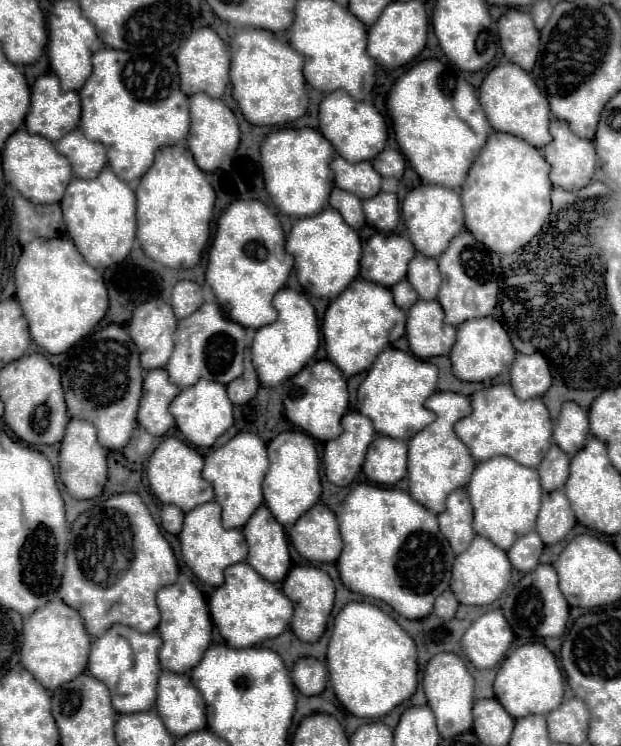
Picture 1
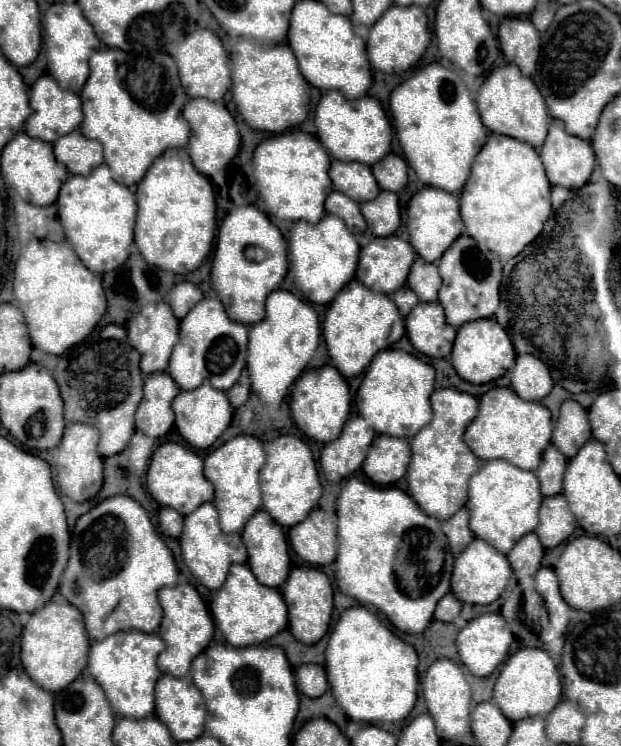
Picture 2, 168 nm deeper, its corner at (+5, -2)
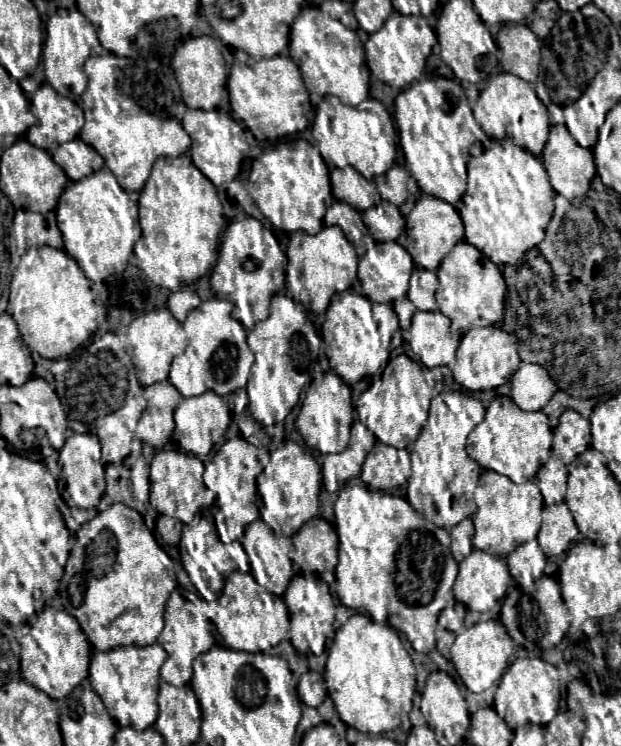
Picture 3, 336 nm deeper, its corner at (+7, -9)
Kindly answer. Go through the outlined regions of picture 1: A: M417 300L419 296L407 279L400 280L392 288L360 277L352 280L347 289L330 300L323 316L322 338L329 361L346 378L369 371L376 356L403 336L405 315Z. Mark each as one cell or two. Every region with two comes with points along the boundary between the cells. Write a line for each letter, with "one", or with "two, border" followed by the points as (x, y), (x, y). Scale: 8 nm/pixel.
A: two, border (390, 288), (394, 302), (406, 313)

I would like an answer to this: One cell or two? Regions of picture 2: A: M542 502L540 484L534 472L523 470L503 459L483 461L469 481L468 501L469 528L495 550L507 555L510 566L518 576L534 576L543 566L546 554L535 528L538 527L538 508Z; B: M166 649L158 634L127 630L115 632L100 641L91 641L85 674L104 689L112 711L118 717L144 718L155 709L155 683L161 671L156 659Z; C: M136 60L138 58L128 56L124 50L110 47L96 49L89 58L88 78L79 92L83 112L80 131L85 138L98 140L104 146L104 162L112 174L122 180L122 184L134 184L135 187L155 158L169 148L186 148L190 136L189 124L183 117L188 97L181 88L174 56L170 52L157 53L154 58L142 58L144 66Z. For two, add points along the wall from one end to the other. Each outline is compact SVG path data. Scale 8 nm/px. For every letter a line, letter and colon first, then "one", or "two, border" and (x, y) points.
A: two, border (534, 531), (532, 530), (523, 535), (507, 554)
B: one
C: one

